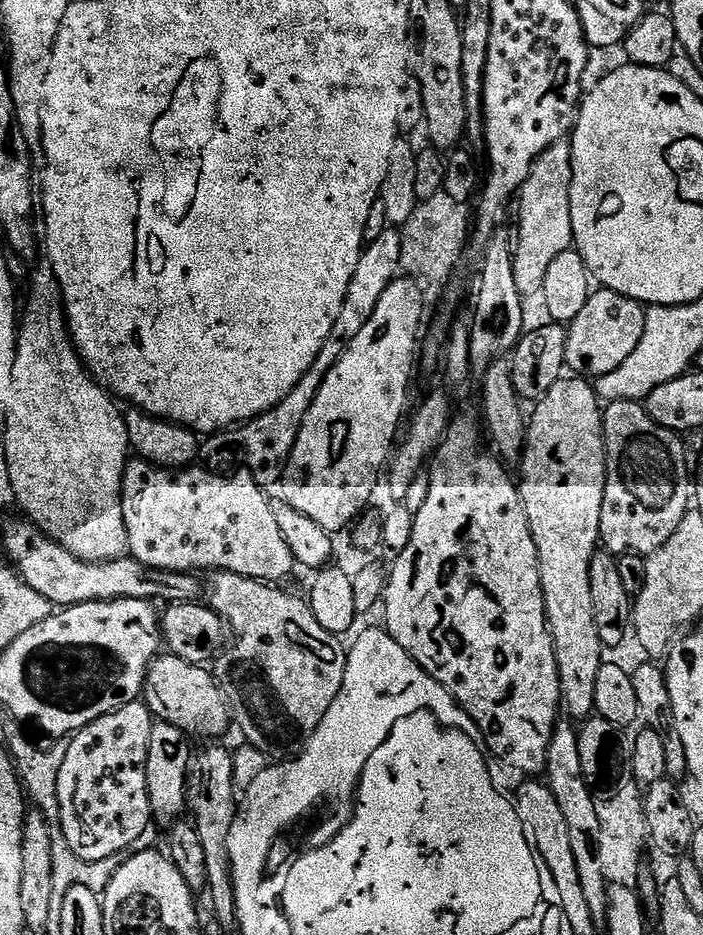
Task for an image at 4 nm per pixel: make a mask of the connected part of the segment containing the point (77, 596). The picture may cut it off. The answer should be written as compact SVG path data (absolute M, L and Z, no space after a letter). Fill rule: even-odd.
M19 518L20 520L12 520L4 528L4 548L3 551L6 553L9 561L14 565L17 572L19 572L21 578L26 581L29 586L34 590L38 590L40 594L54 606L67 606L69 604L85 604L91 600L121 600L122 598L138 598L139 600L151 600L153 602L185 602L185 603L201 603L205 601L210 594L210 586L206 580L202 580L202 576L191 573L191 572L167 572L166 570L158 570L157 568L151 568L145 564L139 564L138 561L131 558L121 558L118 560L108 560L104 564L91 564L86 562L82 558L78 558L74 554L70 554L70 550L66 550L63 544L58 543L58 541L53 540L52 537L46 535L42 529L37 528L31 520L27 518Z

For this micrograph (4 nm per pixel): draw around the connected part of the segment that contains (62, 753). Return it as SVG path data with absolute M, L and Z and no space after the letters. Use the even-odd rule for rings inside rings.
M5 717L2 724L3 745L8 749L13 763L16 765L17 775L20 777L21 785L25 790L27 799L33 804L37 811L40 811L50 827L50 842L52 842L52 897L50 910L53 915L59 916L65 905L66 894L75 885L86 886L98 894L102 894L108 888L109 880L117 873L117 870L126 864L136 853L146 852L151 849L153 831L148 829L130 843L123 850L118 850L110 858L100 859L96 864L86 863L79 859L72 850L62 829L60 829L61 806L58 802L58 773L62 768L62 763L66 760L66 753L70 750L71 737L59 737L50 752L40 750L34 743L30 742L24 734L23 725Z

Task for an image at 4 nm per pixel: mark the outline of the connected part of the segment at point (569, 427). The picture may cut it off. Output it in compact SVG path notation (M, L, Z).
M561 378L533 408L536 409L532 416L530 412L522 440L524 461L520 464L520 476L518 472L518 487L540 559L544 609L556 651L560 690L567 699L569 696L578 700L580 707L589 709L598 670L606 655L598 638L598 626L594 626L594 598L590 598L590 562L600 544L602 498L608 477L608 461L604 459L604 413L595 387L584 378Z

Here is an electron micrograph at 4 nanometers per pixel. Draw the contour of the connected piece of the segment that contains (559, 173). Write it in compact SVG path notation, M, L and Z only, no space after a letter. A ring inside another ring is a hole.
M567 139L551 144L532 164L532 173L518 193L520 200L520 233L514 236L514 282L518 282L520 295L529 298L536 293L543 293L546 282L546 270L558 254L573 247L572 223L570 222L570 186L572 185L572 146Z

